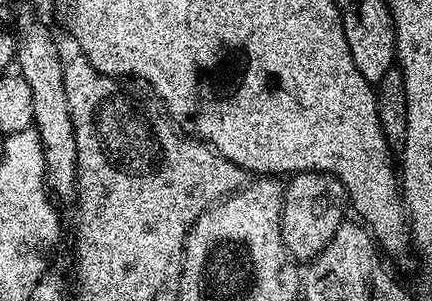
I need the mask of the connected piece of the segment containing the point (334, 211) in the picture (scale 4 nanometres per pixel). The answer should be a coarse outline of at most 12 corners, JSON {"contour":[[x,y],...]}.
{"contour":[[328,173],[286,182],[281,235],[296,262],[337,235],[349,202]]}

